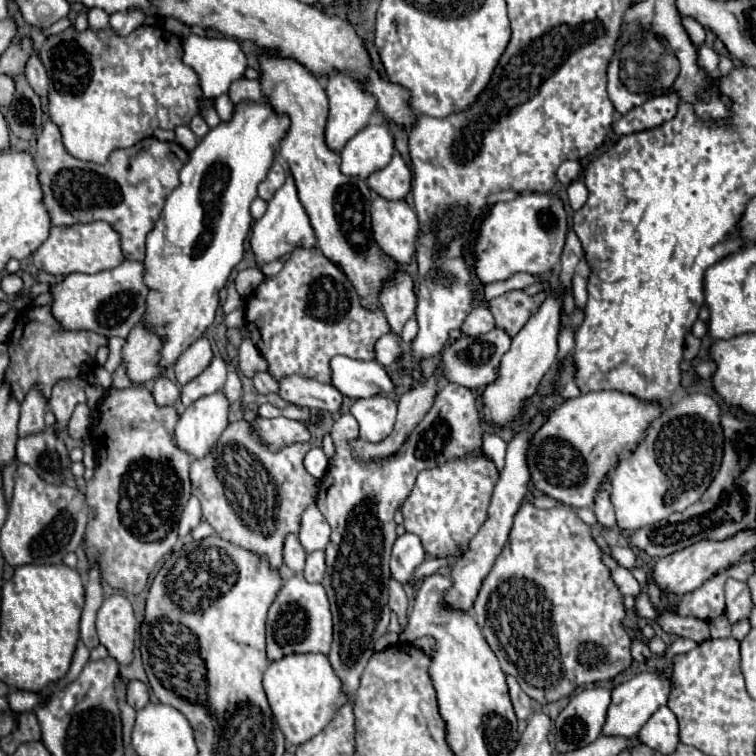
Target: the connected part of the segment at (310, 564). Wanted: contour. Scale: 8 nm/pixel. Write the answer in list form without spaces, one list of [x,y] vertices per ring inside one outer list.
[[[314,551],[306,557],[304,577],[310,583],[320,583],[322,575],[324,575],[324,551]]]

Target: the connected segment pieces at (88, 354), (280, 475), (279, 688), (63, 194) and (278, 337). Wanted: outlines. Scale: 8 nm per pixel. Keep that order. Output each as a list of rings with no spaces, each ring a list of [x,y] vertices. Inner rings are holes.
[[[44,305],[44,307],[30,307],[30,317],[22,317],[18,319],[10,339],[8,339],[8,353],[10,353],[10,365],[4,373],[4,385],[10,387],[12,391],[12,397],[22,403],[26,393],[30,389],[38,389],[40,395],[44,399],[50,399],[50,393],[52,393],[52,387],[58,385],[60,381],[66,381],[66,379],[76,379],[76,377],[82,377],[82,375],[88,375],[94,367],[96,367],[96,351],[98,347],[104,347],[106,345],[106,337],[98,337],[96,333],[70,333],[70,331],[64,331],[60,329],[60,325],[50,317],[50,307]]]
[[[248,421],[230,423],[218,445],[204,459],[196,459],[190,465],[192,495],[200,499],[204,519],[222,539],[264,557],[272,569],[278,569],[286,533],[300,529],[302,511],[316,501],[318,481],[302,465],[308,449],[310,443],[270,453],[252,437]]]
[[[292,653],[282,659],[270,661],[264,673],[264,691],[268,695],[270,709],[284,737],[292,745],[300,745],[320,733],[336,709],[346,703],[346,695],[340,689],[340,681],[322,653]]]
[[[52,121],[44,123],[34,153],[44,195],[42,205],[46,207],[52,225],[106,221],[120,233],[124,257],[130,261],[142,261],[146,233],[154,227],[154,221],[158,221],[166,197],[180,185],[180,169],[188,159],[188,151],[178,143],[148,137],[130,149],[114,151],[104,165],[80,161],[66,153],[62,135]]]
[[[294,249],[292,251],[292,255],[290,255],[290,259],[284,263],[284,269],[282,269],[282,273],[278,273],[278,275],[274,275],[274,277],[268,277],[262,285],[258,285],[258,289],[246,299],[246,329],[250,331],[250,339],[254,341],[254,345],[260,349],[260,353],[266,357],[266,361],[268,361],[268,373],[276,379],[276,381],[280,381],[280,379],[284,379],[284,377],[290,377],[290,375],[302,375],[302,377],[308,377],[308,379],[314,379],[314,381],[318,381],[318,383],[332,383],[332,371],[330,371],[330,361],[332,361],[332,357],[336,357],[336,355],[346,355],[346,357],[350,357],[350,359],[358,359],[358,361],[374,361],[374,357],[376,357],[376,353],[374,353],[374,345],[376,345],[376,341],[382,337],[382,335],[386,335],[388,331],[390,331],[390,325],[388,325],[388,321],[386,321],[386,315],[384,315],[384,311],[382,311],[382,307],[378,307],[378,309],[366,309],[362,303],[360,303],[360,297],[358,297],[358,293],[356,293],[356,289],[352,287],[352,283],[348,281],[348,277],[332,263],[332,261],[328,261],[318,249]]]

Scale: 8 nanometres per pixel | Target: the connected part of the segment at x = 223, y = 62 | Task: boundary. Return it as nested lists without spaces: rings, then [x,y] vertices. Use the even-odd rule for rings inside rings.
[[[188,35],[182,39],[182,49],[184,49],[184,63],[190,65],[198,77],[200,77],[200,87],[208,99],[220,97],[228,91],[228,87],[244,77],[246,71],[246,55],[240,47],[240,43],[232,37],[198,37],[198,35]]]

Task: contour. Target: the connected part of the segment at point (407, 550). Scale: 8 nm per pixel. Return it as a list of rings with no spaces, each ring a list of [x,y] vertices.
[[[414,533],[400,535],[392,547],[392,557],[390,557],[392,577],[398,579],[402,585],[410,583],[414,579],[416,567],[424,561],[424,557],[426,557],[426,551],[418,535]]]

